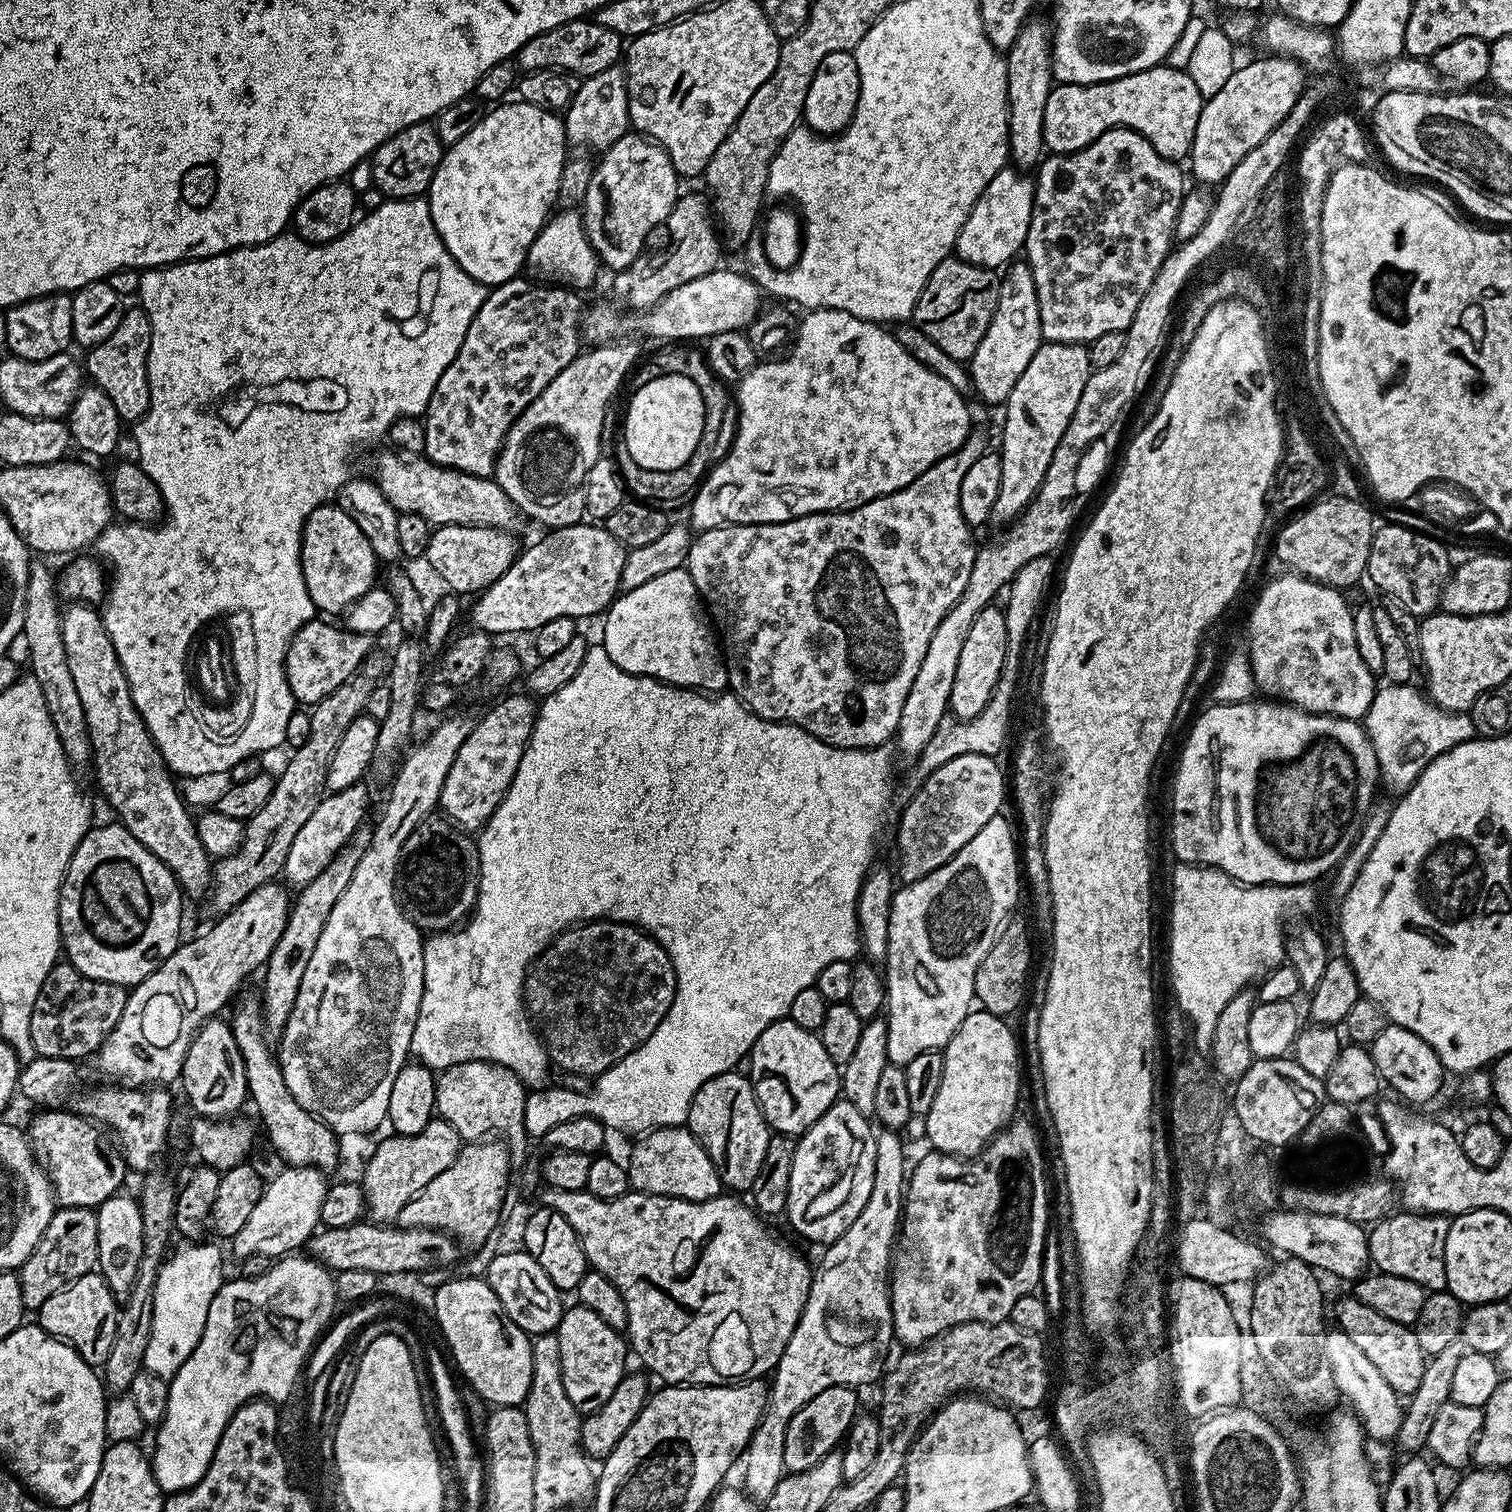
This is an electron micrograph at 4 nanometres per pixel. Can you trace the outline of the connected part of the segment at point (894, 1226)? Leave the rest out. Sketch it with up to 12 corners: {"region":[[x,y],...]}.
{"region":[[901,1133],[862,1214],[815,1265],[747,1448],[743,1491],[786,1474],[788,1420],[882,1372],[902,1224]]}

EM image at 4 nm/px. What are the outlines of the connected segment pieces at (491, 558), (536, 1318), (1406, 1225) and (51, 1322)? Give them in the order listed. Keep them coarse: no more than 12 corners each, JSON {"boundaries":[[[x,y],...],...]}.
{"boundaries":[[[445,524],[426,559],[451,591],[479,593],[518,547],[499,528]],[[528,1252],[494,1257],[486,1279],[522,1331],[555,1332],[566,1304]],[[1444,1214],[1371,1225],[1368,1259],[1428,1292],[1446,1282]],[[93,1270],[50,1294],[42,1331],[102,1366],[118,1298]]]}

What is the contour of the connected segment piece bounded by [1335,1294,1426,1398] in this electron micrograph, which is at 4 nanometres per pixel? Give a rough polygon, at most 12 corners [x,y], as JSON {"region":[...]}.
{"region":[[1352,1294],[1335,1323],[1390,1390],[1418,1390],[1426,1357],[1409,1325]]}

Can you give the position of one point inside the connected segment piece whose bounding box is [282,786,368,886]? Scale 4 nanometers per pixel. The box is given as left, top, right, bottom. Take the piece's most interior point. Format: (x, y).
(334, 821)

